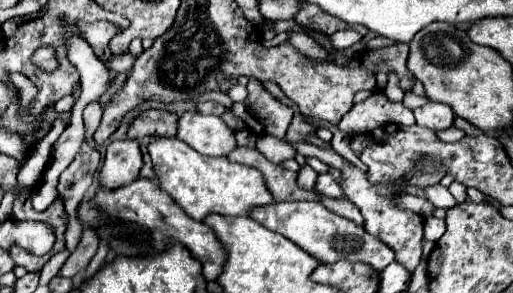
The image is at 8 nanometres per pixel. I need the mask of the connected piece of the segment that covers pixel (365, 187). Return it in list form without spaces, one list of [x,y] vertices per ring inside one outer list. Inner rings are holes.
[[[350,168],[344,172],[344,184],[342,184],[342,190],[346,192],[346,196],[360,208],[366,224],[364,228],[384,240],[386,246],[390,246],[396,254],[396,262],[404,264],[406,270],[410,270],[410,274],[414,274],[416,266],[420,264],[420,256],[422,256],[422,250],[420,250],[420,240],[422,240],[422,222],[424,218],[420,214],[414,214],[414,212],[408,212],[408,210],[400,210],[396,208],[392,202],[390,202],[390,196],[394,194],[396,188],[400,186],[406,186],[406,184],[416,184],[416,186],[426,186],[426,184],[438,184],[442,180],[440,174],[432,174],[432,176],[420,176],[416,174],[410,182],[392,182],[392,184],[370,184],[368,182],[368,176],[366,172],[358,170],[358,168]]]

